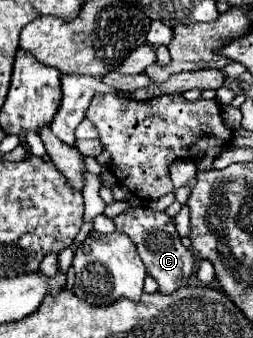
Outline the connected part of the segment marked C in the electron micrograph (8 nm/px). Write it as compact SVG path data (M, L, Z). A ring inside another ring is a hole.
M136 207L127 208L119 216L115 216L113 222L115 222L117 232L127 234L135 242L137 252L139 252L147 272L159 284L161 294L171 294L171 292L175 292L175 288L187 286L187 280L189 280L193 266L195 266L195 256L191 254L191 250L187 250L181 244L181 236L177 232L175 220L171 216L167 216L165 212L151 210L151 208Z

